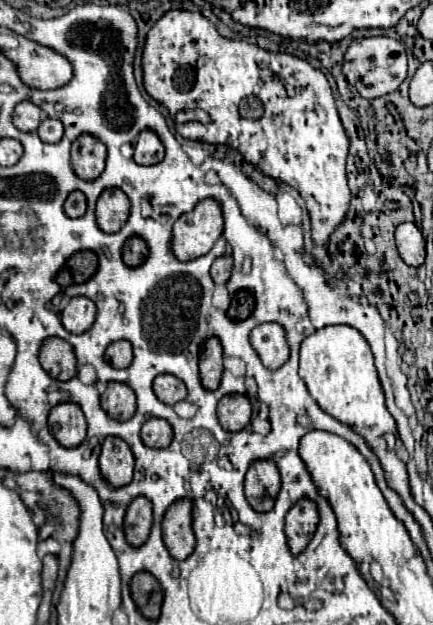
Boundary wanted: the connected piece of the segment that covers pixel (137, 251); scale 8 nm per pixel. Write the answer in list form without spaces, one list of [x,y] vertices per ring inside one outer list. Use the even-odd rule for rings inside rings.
[[[129,237],[123,245],[123,261],[129,267],[139,267],[149,255],[149,247],[141,237]]]

